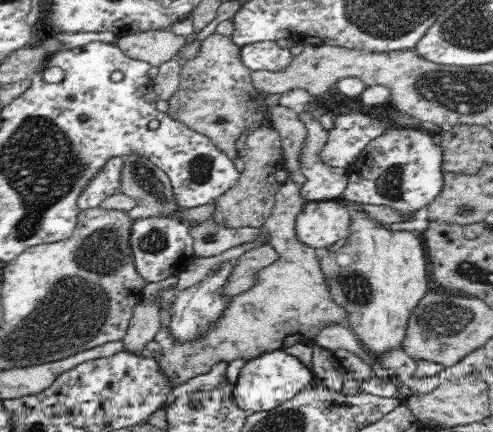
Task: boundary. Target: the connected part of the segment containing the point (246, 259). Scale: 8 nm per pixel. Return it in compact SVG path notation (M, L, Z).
M269 243L245 252L239 259L235 260L233 273L229 275L227 283L223 285L221 294L233 297L243 291L247 291L257 281L259 271L263 267L275 263L277 259L279 259L279 254Z

